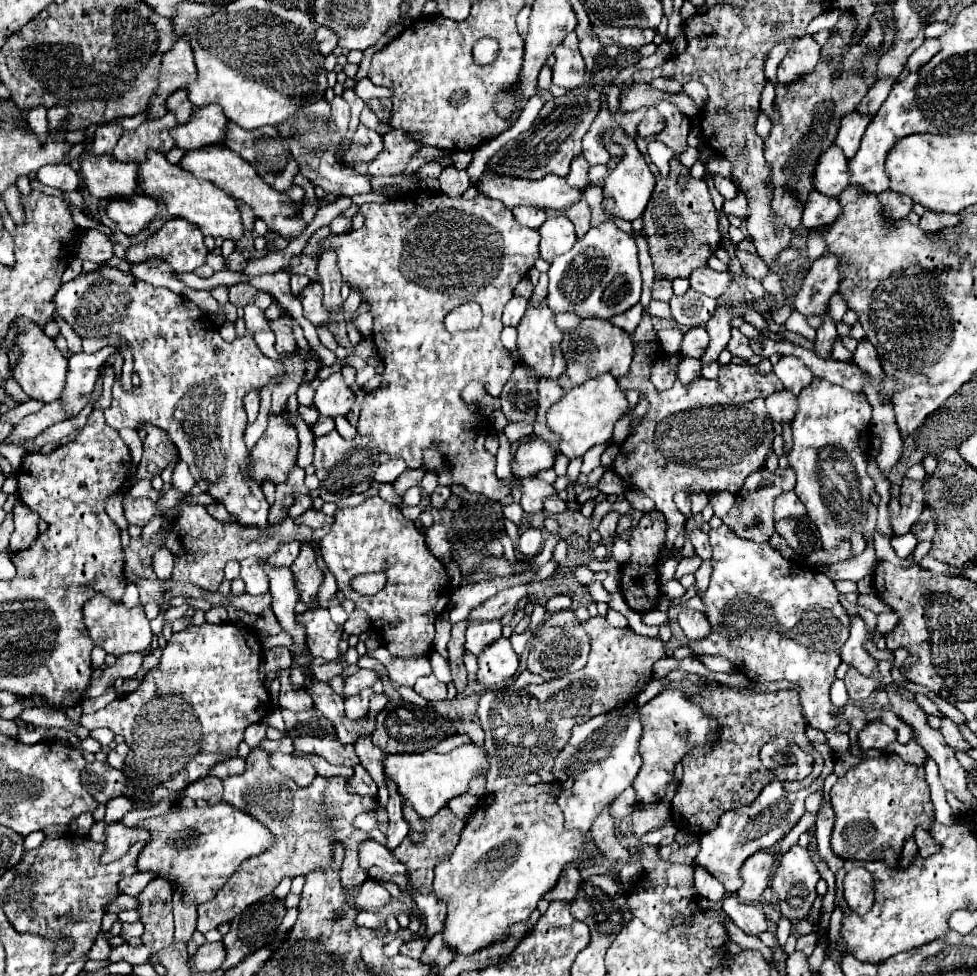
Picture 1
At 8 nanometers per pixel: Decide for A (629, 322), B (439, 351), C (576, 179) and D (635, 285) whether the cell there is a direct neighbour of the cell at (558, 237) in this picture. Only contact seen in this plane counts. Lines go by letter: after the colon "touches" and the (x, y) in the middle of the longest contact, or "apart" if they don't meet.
A: apart
B: touches (539, 242)
C: apart
D: touches (565, 252)

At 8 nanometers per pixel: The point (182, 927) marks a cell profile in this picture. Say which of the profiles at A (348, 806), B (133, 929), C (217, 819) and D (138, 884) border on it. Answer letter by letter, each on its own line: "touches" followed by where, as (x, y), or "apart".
A: touches (196, 918)
B: apart
C: touches (188, 905)
D: apart

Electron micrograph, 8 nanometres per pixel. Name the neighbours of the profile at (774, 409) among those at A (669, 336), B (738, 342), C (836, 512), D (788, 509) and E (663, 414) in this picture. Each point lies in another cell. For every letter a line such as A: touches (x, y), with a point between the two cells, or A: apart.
A: apart
B: apart
C: touches (797, 410)
D: apart
E: touches (765, 404)

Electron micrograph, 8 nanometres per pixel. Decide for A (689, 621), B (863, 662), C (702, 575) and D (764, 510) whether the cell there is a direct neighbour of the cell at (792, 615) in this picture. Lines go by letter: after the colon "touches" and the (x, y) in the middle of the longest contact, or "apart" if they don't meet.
A: touches (710, 629)
B: touches (846, 639)
C: touches (709, 578)
D: touches (742, 537)

